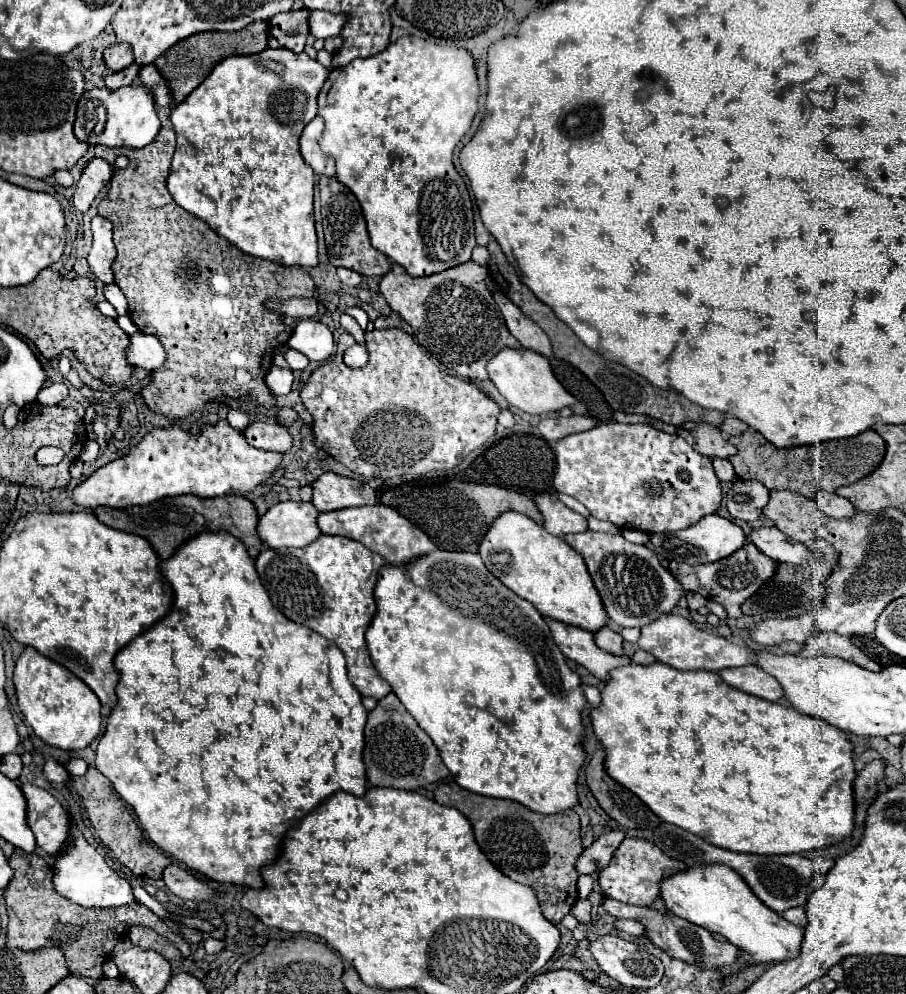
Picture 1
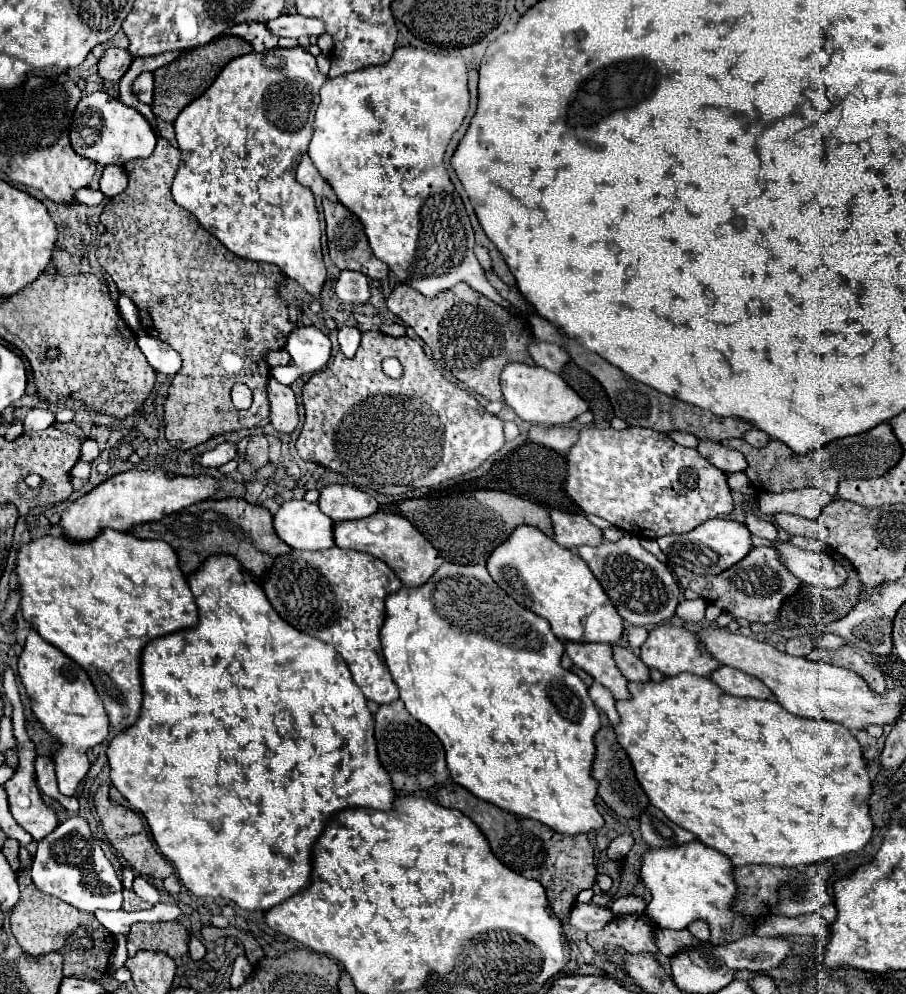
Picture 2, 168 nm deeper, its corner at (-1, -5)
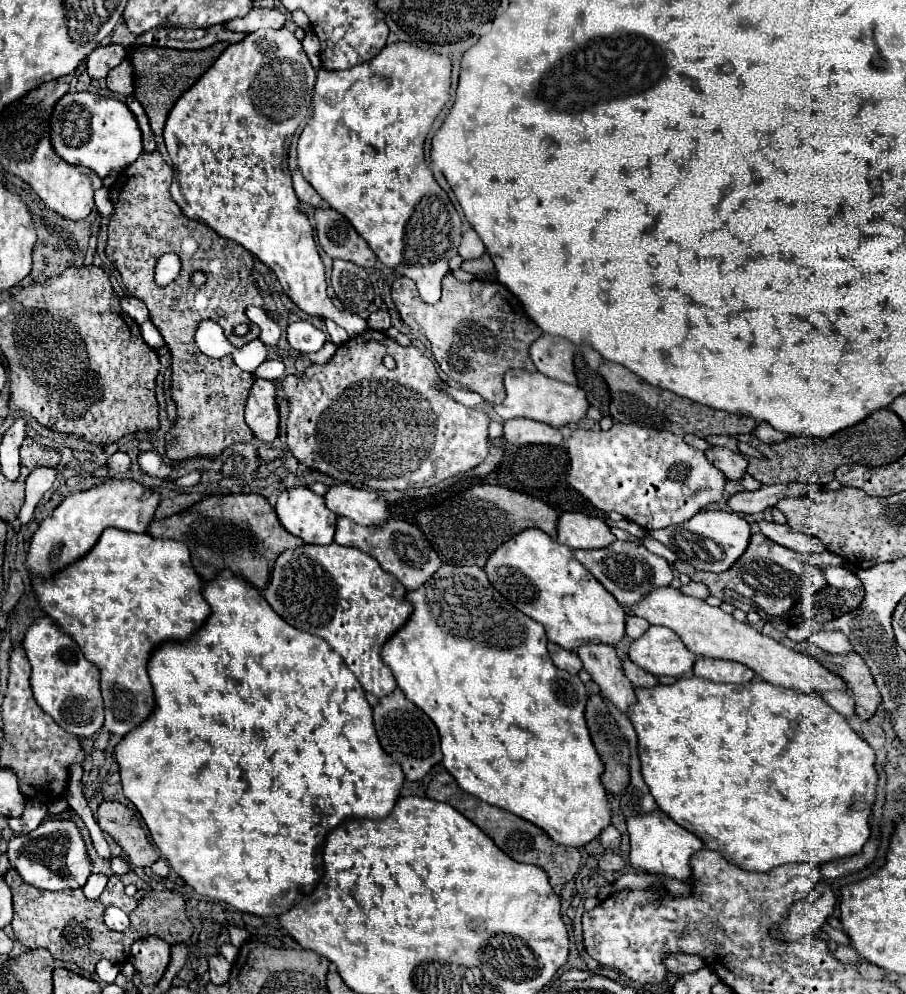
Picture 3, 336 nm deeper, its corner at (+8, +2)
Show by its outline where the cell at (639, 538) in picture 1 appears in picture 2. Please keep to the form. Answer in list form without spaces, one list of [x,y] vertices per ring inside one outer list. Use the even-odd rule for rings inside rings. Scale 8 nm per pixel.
[[[642,538],[640,540],[642,542],[642,546],[648,550],[648,552],[652,552],[660,562],[664,562],[664,564],[668,564],[668,558],[666,558],[666,554],[660,550],[660,546],[658,546],[658,542],[656,540],[646,540],[646,538]]]

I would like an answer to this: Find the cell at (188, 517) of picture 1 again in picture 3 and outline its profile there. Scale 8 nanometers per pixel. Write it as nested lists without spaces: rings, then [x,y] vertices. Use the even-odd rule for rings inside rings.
[[[255,493],[203,497],[199,503],[167,519],[151,521],[147,533],[151,537],[185,543],[191,551],[191,563],[203,581],[213,579],[223,569],[231,569],[235,575],[247,579],[257,589],[267,587],[273,563],[285,549],[303,545],[299,537],[293,537],[283,529],[283,525],[275,515],[275,509],[267,503],[267,499]],[[211,555],[213,555],[213,573],[211,573]]]

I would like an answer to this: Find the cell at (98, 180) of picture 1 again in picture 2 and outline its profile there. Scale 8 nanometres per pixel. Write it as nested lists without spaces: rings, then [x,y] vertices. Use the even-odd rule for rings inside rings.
[[[106,166],[104,174],[100,178],[100,192],[104,192],[108,198],[120,194],[128,186],[128,178],[122,166]]]

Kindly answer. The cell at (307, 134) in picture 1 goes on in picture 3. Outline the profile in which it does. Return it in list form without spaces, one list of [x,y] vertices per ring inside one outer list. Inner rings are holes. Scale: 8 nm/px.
[[[295,169],[295,171],[291,173],[291,177],[293,177],[295,193],[297,193],[297,197],[299,197],[303,203],[309,203],[309,205],[313,205],[313,207],[329,207],[329,205],[321,199],[321,195],[317,195],[317,191],[305,181],[305,177],[301,175],[299,169]]]

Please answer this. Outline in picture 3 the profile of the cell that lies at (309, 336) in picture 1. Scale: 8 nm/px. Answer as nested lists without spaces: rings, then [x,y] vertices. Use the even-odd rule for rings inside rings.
[[[297,321],[289,323],[287,327],[287,341],[289,347],[297,353],[315,353],[325,343],[325,333],[317,327],[313,327],[309,321]]]

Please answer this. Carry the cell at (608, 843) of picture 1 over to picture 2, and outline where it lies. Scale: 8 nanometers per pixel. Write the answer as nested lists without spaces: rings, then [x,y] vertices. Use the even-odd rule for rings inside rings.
[[[618,836],[618,838],[614,838],[612,842],[610,842],[610,846],[608,846],[608,858],[610,860],[620,860],[620,858],[624,858],[628,852],[630,852],[630,848],[632,848],[632,844],[634,844],[634,838],[632,836]]]

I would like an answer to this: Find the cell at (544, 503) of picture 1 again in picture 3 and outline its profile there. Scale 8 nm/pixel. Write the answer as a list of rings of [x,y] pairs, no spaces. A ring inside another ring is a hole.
[[[567,511],[559,515],[557,541],[571,549],[601,549],[611,545],[615,535],[599,517]]]

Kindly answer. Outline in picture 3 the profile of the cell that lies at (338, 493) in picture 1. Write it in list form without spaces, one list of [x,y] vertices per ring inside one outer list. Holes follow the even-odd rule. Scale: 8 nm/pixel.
[[[333,485],[323,495],[327,507],[359,525],[383,523],[389,517],[387,501],[373,489],[355,489],[351,485]]]

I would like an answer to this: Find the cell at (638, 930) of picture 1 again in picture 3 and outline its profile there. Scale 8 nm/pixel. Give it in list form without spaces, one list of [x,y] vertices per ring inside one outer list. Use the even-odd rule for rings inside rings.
[[[667,955],[663,963],[671,973],[685,975],[701,969],[705,965],[705,959],[701,959],[699,955]]]

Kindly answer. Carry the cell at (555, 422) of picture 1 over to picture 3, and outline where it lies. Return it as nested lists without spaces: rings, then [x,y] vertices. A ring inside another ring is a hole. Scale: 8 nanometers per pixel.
[[[531,419],[505,421],[505,439],[513,445],[563,445],[563,435],[557,427]]]

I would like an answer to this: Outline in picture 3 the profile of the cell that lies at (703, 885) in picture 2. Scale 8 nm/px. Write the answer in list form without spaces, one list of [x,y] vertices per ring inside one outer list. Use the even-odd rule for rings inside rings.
[[[655,811],[653,815],[645,817],[631,817],[627,819],[627,831],[631,839],[629,849],[629,863],[633,869],[641,869],[645,873],[673,877],[685,885],[693,885],[693,873],[689,867],[691,855],[701,851],[705,845],[697,835],[685,831],[681,825],[677,825],[673,819],[669,819],[663,811]]]

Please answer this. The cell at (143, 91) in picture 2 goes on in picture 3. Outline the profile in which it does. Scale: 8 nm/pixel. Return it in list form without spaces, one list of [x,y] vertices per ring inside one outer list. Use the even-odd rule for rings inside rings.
[[[123,61],[119,67],[109,71],[109,77],[105,79],[107,87],[113,93],[121,93],[121,95],[133,95],[133,67],[129,61]]]

